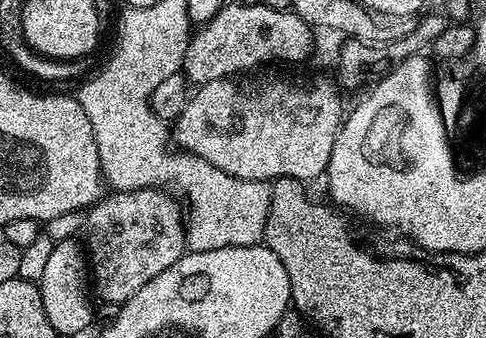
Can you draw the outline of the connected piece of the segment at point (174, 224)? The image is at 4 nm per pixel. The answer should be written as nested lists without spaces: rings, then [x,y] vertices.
[[[160,187],[131,189],[125,193],[112,191],[101,196],[100,200],[87,210],[87,233],[86,253],[90,258],[90,281],[94,286],[95,296],[100,301],[120,305],[138,291],[142,291],[142,287],[146,287],[146,283],[150,279],[154,279],[154,275],[162,275],[162,271],[166,271],[166,267],[178,263],[178,259],[184,256],[186,252],[186,213],[181,202],[171,192]]]

